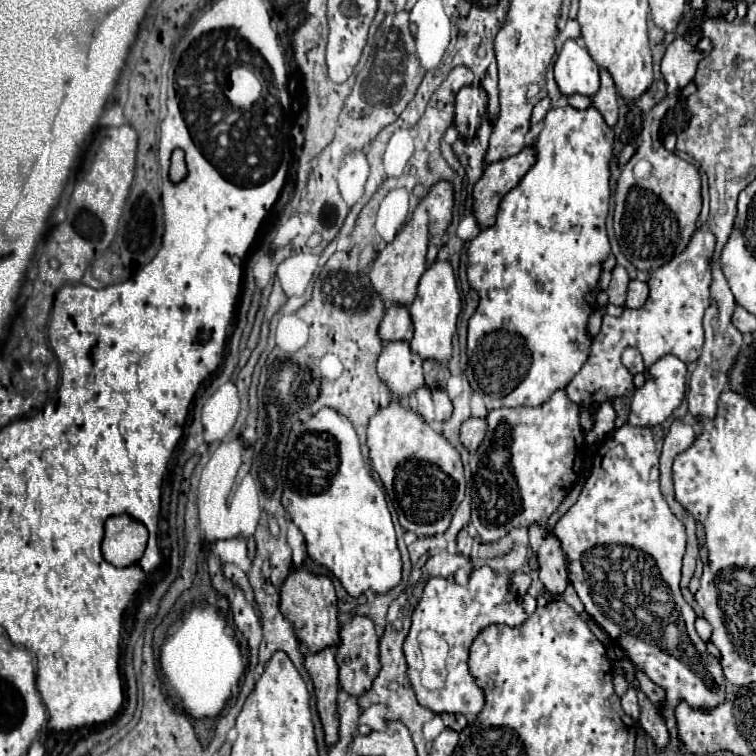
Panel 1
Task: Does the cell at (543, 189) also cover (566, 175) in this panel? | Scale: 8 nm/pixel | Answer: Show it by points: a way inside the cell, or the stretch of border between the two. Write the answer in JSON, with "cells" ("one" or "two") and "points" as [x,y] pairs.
{"cells":"one","points":[[556,182]]}

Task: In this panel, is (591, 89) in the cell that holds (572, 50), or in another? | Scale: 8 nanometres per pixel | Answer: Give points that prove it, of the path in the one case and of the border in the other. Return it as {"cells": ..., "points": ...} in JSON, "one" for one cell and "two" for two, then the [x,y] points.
{"cells":"one","points":[[593,82]]}

